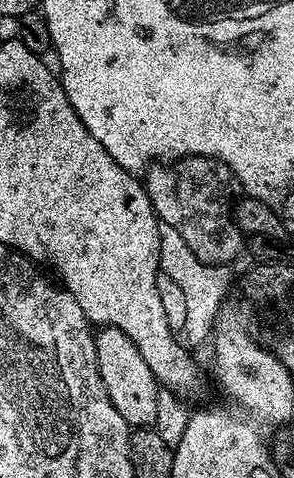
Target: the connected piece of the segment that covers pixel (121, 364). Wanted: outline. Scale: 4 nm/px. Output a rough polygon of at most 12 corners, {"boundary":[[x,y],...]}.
{"boundary":[[127,332],[93,343],[115,412],[154,427],[161,385]]}

